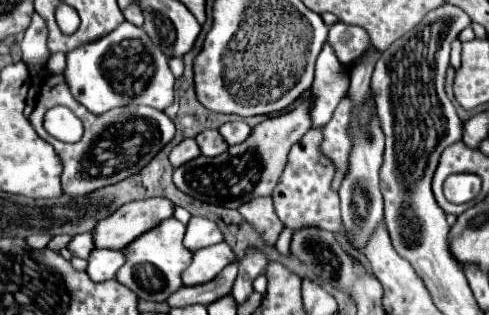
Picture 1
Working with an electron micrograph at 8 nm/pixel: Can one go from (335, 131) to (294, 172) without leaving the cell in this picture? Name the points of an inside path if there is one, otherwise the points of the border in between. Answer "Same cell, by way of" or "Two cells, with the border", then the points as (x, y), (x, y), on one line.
Two cells, with the border (323, 127), (321, 151), (326, 156), (329, 156), (336, 165), (336, 175), (332, 184), (337, 189)

